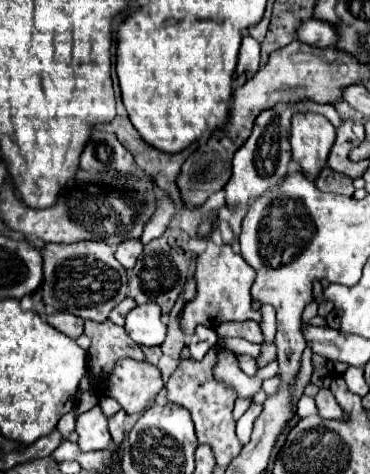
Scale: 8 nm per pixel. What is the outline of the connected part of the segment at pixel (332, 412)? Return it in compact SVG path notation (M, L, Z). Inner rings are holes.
M320 390L320 392L314 396L314 400L316 400L318 412L320 412L322 418L338 418L338 420L342 420L342 418L346 420L346 418L348 418L348 416L342 412L340 404L336 402L336 398L332 396L330 390Z

